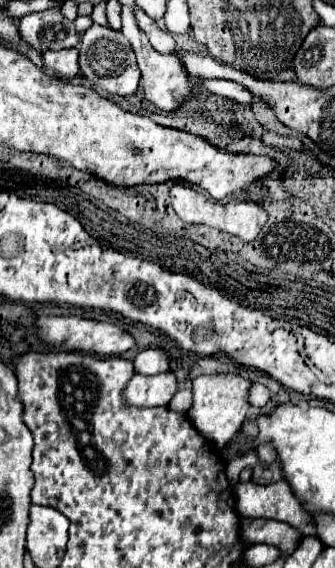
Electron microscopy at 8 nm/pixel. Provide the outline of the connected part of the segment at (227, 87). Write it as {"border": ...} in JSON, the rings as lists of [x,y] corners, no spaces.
{"border":[[[203,80],[203,86],[213,92],[213,94],[219,94],[219,96],[227,96],[239,104],[245,104],[245,106],[251,106],[253,104],[253,96],[249,90],[245,90],[241,84],[235,84],[235,82],[229,82],[229,80]]]}

